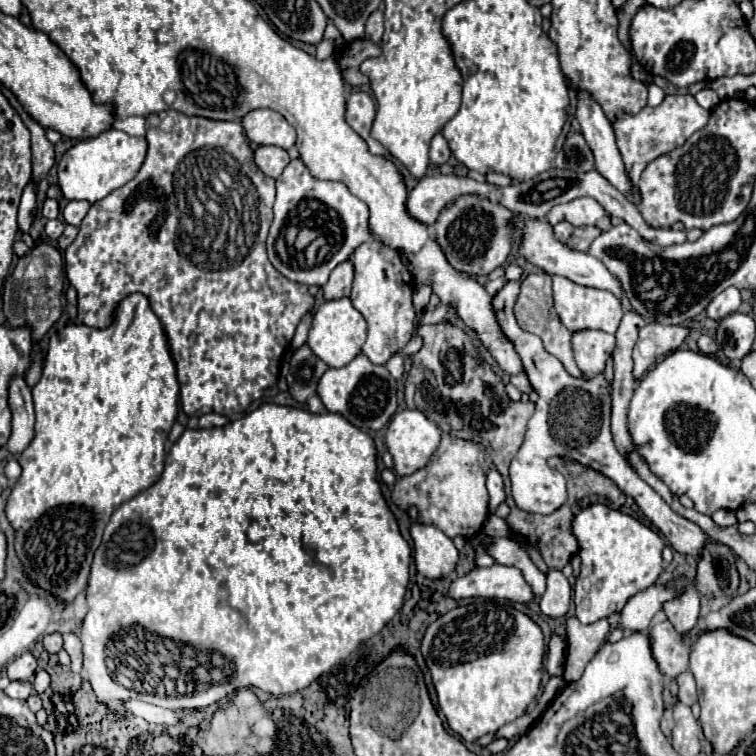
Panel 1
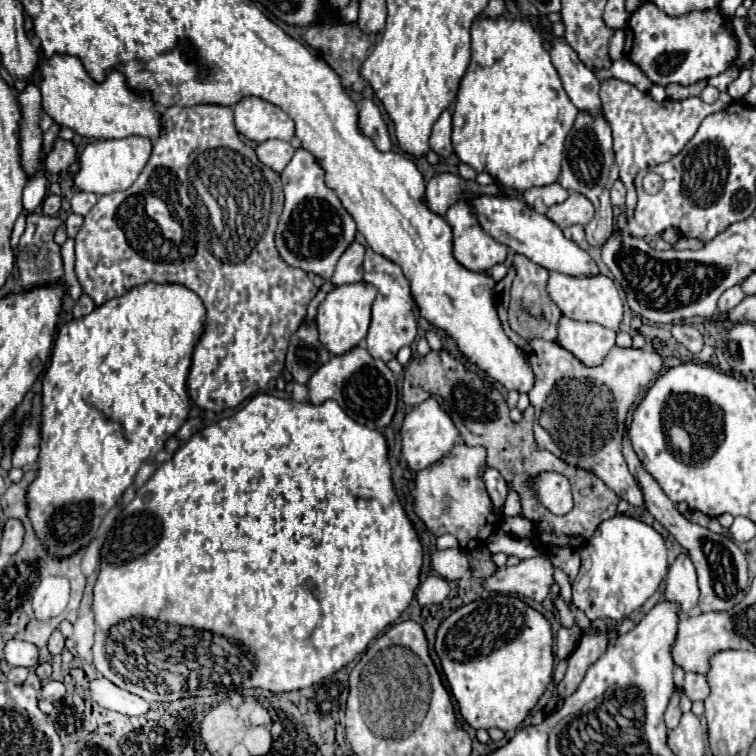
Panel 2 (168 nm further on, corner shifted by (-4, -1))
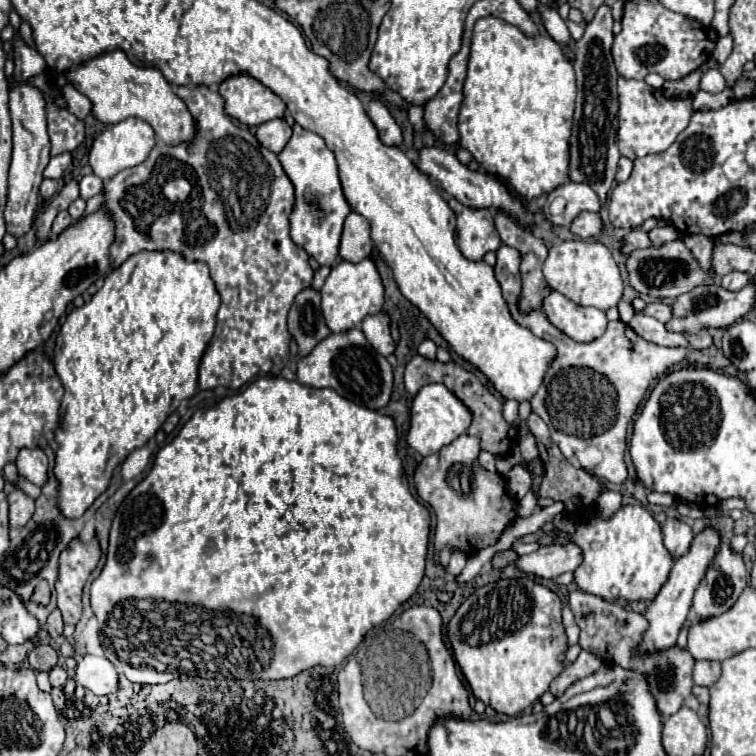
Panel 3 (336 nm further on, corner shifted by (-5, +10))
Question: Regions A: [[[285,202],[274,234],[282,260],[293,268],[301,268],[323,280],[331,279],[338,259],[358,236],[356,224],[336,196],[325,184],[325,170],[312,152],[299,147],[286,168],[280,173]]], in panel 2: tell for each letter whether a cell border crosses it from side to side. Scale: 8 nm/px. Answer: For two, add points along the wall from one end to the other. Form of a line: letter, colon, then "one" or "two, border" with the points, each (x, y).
A: one

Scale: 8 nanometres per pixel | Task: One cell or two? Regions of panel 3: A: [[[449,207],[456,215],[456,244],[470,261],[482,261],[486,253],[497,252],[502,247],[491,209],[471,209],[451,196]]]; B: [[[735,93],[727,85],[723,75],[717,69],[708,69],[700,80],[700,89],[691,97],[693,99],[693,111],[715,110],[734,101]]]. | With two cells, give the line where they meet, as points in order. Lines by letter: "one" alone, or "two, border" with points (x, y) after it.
A: one
B: two, border (727, 86), (717, 93), (700, 89)

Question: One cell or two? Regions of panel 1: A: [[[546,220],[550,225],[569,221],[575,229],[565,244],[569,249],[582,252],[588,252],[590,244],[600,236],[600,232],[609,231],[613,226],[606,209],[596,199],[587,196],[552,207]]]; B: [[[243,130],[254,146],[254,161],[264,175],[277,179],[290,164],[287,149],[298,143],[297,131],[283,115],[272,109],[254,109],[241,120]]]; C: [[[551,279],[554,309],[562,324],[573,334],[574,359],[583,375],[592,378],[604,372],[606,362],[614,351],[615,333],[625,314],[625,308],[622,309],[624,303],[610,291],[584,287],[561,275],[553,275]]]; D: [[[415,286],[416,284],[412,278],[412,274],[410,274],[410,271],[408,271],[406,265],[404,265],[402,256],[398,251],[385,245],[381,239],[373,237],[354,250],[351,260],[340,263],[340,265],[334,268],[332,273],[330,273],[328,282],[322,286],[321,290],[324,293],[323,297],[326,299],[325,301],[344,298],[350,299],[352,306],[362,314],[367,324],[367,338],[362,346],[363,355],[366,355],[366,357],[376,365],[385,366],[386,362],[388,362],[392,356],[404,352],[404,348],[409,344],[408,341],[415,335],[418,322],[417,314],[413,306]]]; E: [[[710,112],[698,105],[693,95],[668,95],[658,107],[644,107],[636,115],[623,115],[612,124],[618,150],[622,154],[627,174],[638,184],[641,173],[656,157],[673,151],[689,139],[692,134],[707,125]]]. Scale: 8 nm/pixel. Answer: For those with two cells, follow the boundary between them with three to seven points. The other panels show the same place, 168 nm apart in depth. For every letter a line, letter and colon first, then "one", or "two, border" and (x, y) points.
A: two, border (575, 228), (577, 226), (591, 225), (596, 226), (601, 231)
B: two, border (254, 147), (262, 144), (275, 145), (286, 150)
C: two, border (572, 333), (584, 328), (591, 328), (614, 334)
D: two, border (351, 260), (353, 277), (349, 297)
E: one

